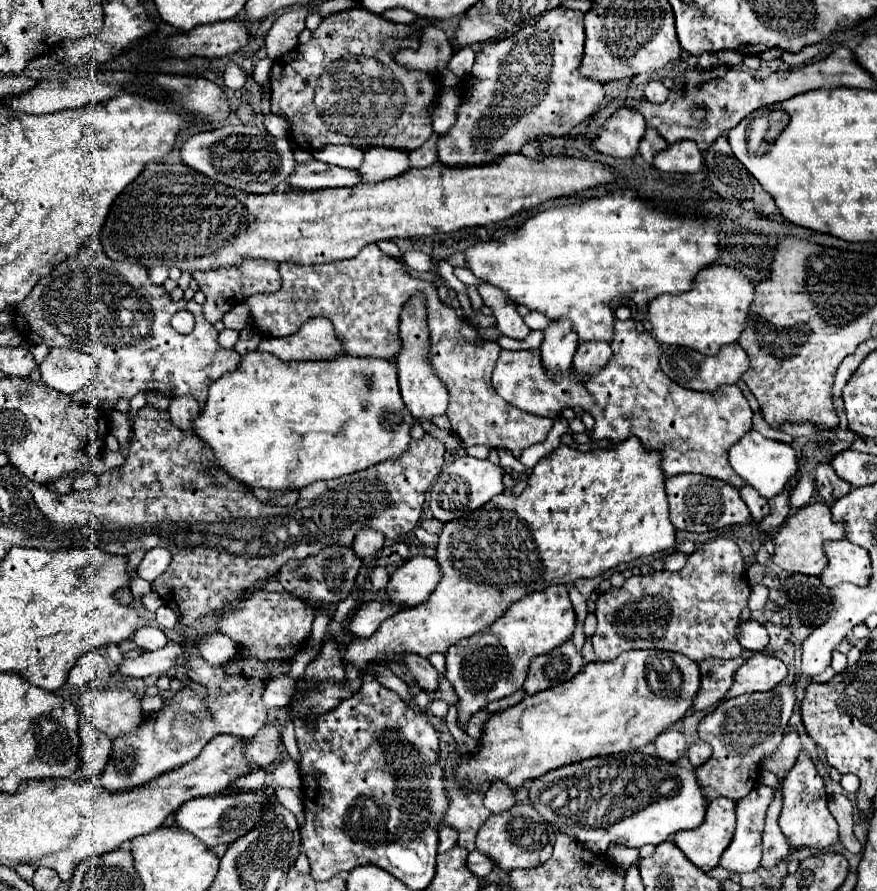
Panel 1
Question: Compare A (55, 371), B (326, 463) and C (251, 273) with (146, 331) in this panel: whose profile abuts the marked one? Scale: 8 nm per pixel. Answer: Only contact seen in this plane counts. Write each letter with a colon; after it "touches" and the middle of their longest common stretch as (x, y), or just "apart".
A: touches (73, 348)
B: touches (217, 379)
C: touches (204, 317)

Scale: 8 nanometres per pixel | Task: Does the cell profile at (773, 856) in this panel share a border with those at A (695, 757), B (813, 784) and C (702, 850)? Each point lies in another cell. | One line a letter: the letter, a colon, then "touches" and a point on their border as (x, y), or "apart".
A: apart
B: touches (778, 818)
C: apart

